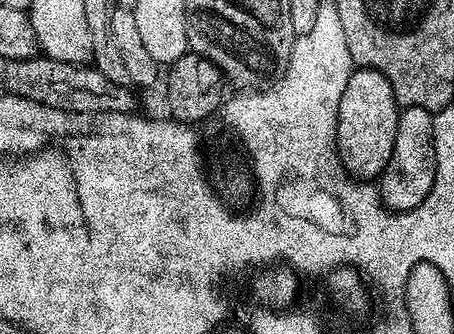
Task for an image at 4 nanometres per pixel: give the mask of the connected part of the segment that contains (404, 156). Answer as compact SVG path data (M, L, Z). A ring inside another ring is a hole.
M421 107L404 108L397 116L395 146L391 159L381 174L378 189L381 201L393 212L409 212L417 209L434 185L433 116Z

